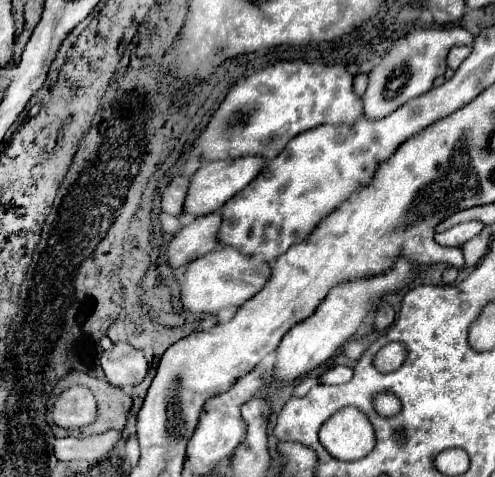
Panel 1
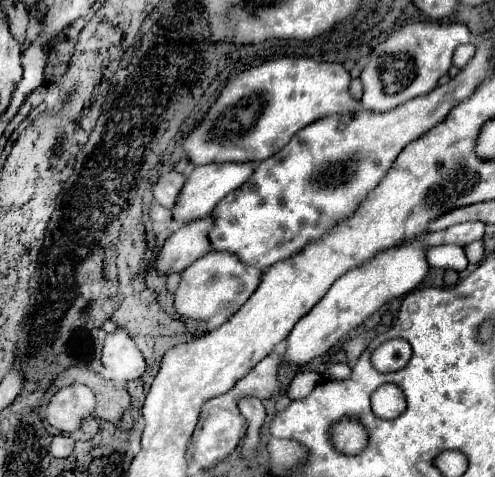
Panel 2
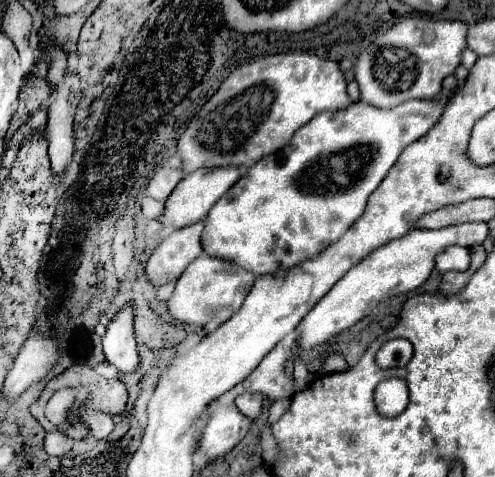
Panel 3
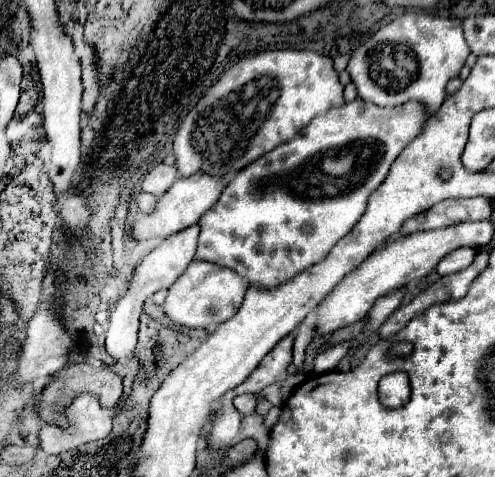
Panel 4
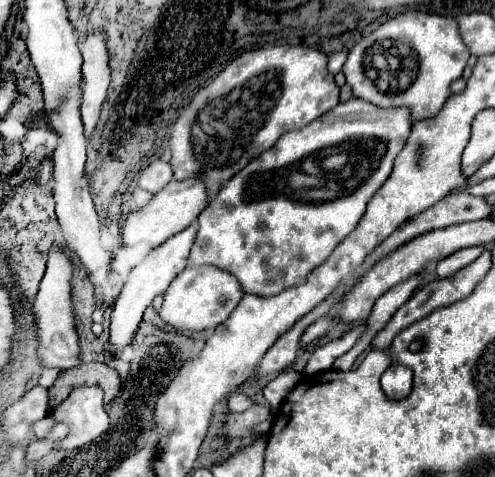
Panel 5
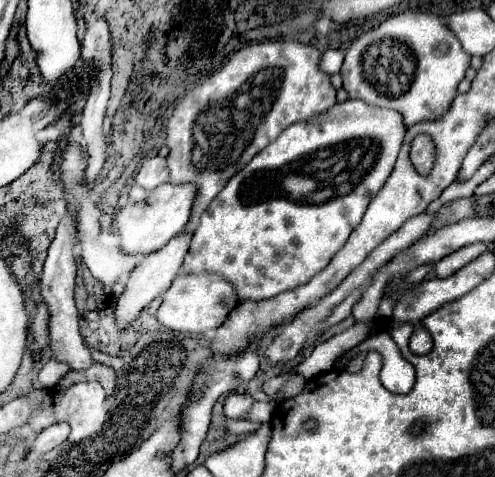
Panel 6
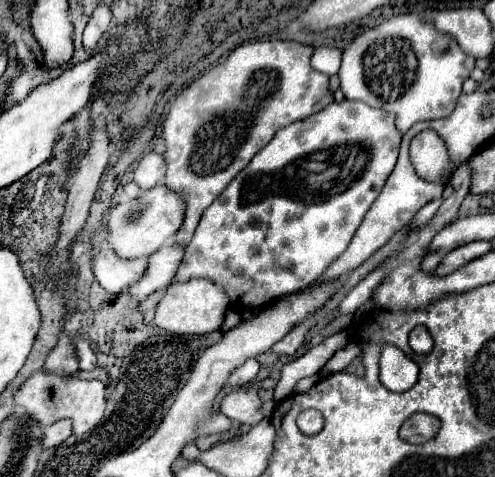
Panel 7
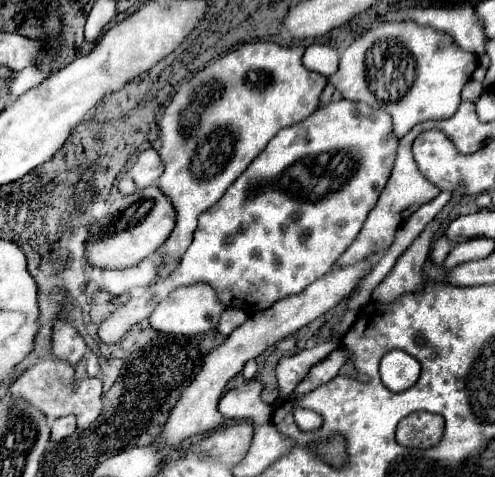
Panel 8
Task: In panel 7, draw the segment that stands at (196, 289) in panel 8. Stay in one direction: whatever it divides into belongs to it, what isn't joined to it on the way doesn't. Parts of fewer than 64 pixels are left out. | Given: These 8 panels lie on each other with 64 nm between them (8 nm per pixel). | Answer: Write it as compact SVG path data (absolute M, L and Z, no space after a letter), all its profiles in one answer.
M196 278L184 284L172 284L168 288L164 298L156 306L154 324L174 334L210 334L220 328L228 306L228 296L224 296L222 288L216 288L216 284L212 284L210 280Z

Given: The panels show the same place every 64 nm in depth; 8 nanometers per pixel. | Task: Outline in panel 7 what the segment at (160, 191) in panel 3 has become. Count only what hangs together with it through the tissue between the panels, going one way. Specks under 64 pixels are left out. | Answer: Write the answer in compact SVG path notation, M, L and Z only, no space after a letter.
M148 152L138 162L132 178L142 190L148 190L148 188L154 188L156 184L160 184L164 180L164 172L166 172L164 158L156 152Z

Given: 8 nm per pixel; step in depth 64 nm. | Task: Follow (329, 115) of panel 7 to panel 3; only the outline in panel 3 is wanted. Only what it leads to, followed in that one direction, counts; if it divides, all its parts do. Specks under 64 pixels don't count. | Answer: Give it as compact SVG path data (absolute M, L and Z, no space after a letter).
M442 94L438 102L408 100L390 110L358 100L344 110L314 116L282 150L244 170L240 180L214 204L204 222L204 252L212 258L232 262L254 276L274 276L278 270L290 270L310 258L316 258L358 220L366 208L368 196L384 180L400 152L414 140L422 138L424 132L432 128L436 118L440 118L448 96L450 94Z

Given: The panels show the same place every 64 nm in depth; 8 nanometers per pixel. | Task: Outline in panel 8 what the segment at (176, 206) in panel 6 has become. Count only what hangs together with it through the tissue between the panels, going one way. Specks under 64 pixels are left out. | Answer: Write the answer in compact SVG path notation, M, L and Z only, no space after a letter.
M148 186L144 190L136 190L130 196L118 198L110 204L108 214L88 228L90 234L86 240L86 262L100 270L130 268L152 256L152 252L164 244L174 222L176 212L172 212L172 204L168 204L166 196L156 186Z

